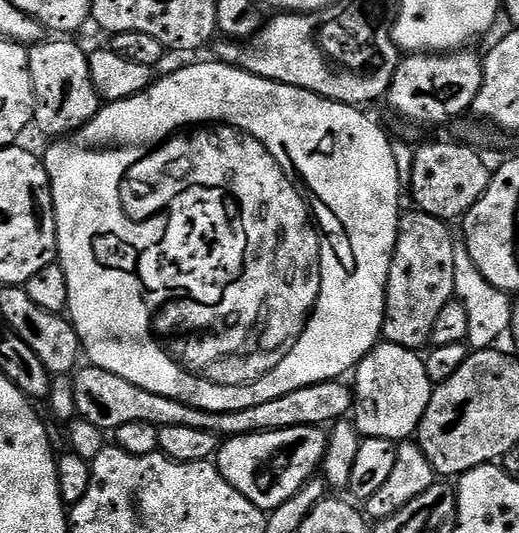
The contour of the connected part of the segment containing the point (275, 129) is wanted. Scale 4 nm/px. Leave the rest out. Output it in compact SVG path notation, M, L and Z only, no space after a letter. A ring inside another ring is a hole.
M210 61L210 62L211 62L211 63L191 63L191 64L189 64L189 65L188 65L188 67L179 67L179 68L177 68L177 69L176 69L176 71L171 71L171 72L169 72L169 73L168 73L168 75L163 75L163 74L160 74L160 75L159 75L159 76L158 76L158 78L156 78L156 80L155 80L155 82L153 82L153 83L150 83L150 85L149 85L149 86L148 86L148 87L147 87L147 88L146 88L146 89L145 89L145 90L143 90L143 91L142 91L142 93L141 93L141 94L140 94L140 95L134 95L134 96L133 96L133 97L129 97L129 98L128 98L128 99L122 99L122 100L121 100L121 101L117 101L117 102L116 102L116 103L107 103L107 104L106 104L106 105L103 105L103 106L100 106L100 108L99 108L99 111L98 111L98 112L97 112L97 113L96 113L96 115L95 115L95 116L94 116L94 117L92 117L92 119L90 119L90 121L89 121L89 122L88 122L88 123L87 123L87 124L86 124L86 125L84 125L84 127L80 127L80 128L79 128L79 130L77 130L77 131L73 131L73 132L71 132L71 134L70 134L70 135L64 135L64 136L62 136L62 137L59 137L59 138L56 138L56 139L55 139L55 140L54 140L54 142L52 142L52 143L55 143L55 144L53 144L53 145L52 145L52 147L51 147L51 148L49 148L49 149L48 149L48 151L47 151L47 152L45 152L45 153L44 153L44 152L42 152L42 155L41 155L41 158L42 158L42 161L43 161L43 168L44 168L44 169L46 169L46 170L47 170L47 176L48 176L48 177L49 177L49 181L50 181L50 182L51 182L51 185L52 185L52 188L55 188L55 189L59 189L59 187L75 187L75 191L59 191L59 190L56 190L56 191L55 191L55 192L54 192L54 196L55 196L55 230L56 230L56 231L58 231L58 232L60 232L60 233L66 233L66 231L79 231L79 243L80 243L80 247L79 247L79 251L80 251L80 253L81 253L81 254L83 254L83 255L88 255L88 256L87 256L87 257L83 257L83 258L82 258L82 257L81 257L81 256L79 256L79 255L77 255L77 256L75 256L75 257L74 257L74 259L73 259L73 261L74 261L74 263L75 263L75 264L77 264L77 265L79 265L79 275L74 275L74 274L72 274L72 275L71 275L71 276L70 276L70 278L68 278L68 281L67 281L67 305L66 305L66 310L67 310L67 311L68 311L68 312L69 312L69 318L70 318L70 321L71 321L71 323L72 323L72 325L73 325L73 326L74 326L74 327L75 327L75 331L76 331L76 332L77 332L77 334L78 334L78 335L79 335L79 342L80 342L80 344L81 344L81 351L82 351L82 354L83 354L83 355L84 355L84 356L85 356L85 359L86 359L86 362L87 362L87 363L88 363L88 364L90 364L90 366L93 366L93 367L100 367L100 368L101 368L101 369L105 369L105 370L106 370L106 371L108 371L108 372L109 372L109 373L117 373L117 377L125 377L125 381L129 381L129 382L130 382L130 383L132 383L132 384L133 384L133 385L137 385L137 386L138 386L138 387L140 387L140 388L141 388L141 389L145 389L145 390L146 390L146 391L148 391L148 392L149 392L149 393L157 393L157 394L158 394L158 395L160 395L160 396L161 396L161 397L173 397L173 401L181 401L181 402L182 402L182 403L184 403L184 404L185 404L185 405L189 405L189 406L190 406L190 407L192 407L192 408L193 408L193 409L201 409L201 410L202 410L202 411L212 411L212 412L213 412L213 413L233 413L233 412L234 412L234 411L236 411L236 410L237 410L237 409L253 409L253 405L265 405L265 401L273 401L273 400L274 400L274 399L275 399L275 398L276 398L276 397L285 397L285 393L293 393L293 389L305 389L305 385L317 385L317 384L318 384L318 383L329 383L329 382L332 382L332 381L339 381L339 380L342 380L342 379L343 379L343 378L344 378L344 376L343 376L343 374L345 374L345 373L346 373L346 371L347 371L347 374L348 374L348 373L351 373L351 372L354 372L354 370L355 370L355 368L356 368L356 367L357 367L357 366L358 366L358 364L359 364L359 362L361 362L361 360L362 360L362 359L363 359L363 358L365 358L365 357L366 357L366 355L367 355L367 354L369 354L369 352L370 352L370 351L371 351L371 350L372 350L372 349L374 349L374 347L375 347L375 346L376 346L376 344L377 344L377 343L379 343L379 342L380 342L380 339L381 339L381 336L382 336L382 333L383 333L383 317L384 317L384 315L386 315L386 314L387 314L387 288L386 288L386 285L387 285L387 278L388 278L388 277L389 277L389 273L390 273L390 272L391 272L391 256L392 256L392 255L394 255L394 254L395 254L395 242L396 242L396 241L397 241L397 237L398 237L398 236L399 236L399 220L400 220L400 218L401 218L401 210L400 210L400 211L399 211L399 163L398 163L398 161L397 161L397 160L395 160L395 151L394 151L394 149L393 149L393 148L391 148L391 139L390 139L390 137L389 137L389 136L387 136L387 135L386 135L386 133L385 133L385 132L383 132L383 131L382 131L382 129L381 129L381 128L379 128L379 127L378 127L378 125L377 125L377 124L375 124L375 123L374 123L374 121L373 121L373 120L371 120L371 119L370 119L370 117L369 117L369 116L367 116L367 115L366 115L366 113L365 113L365 112L363 112L363 111L366 111L366 110L363 110L363 109L360 109L360 108L359 108L359 107L358 107L358 106L355 106L355 105L352 105L352 104L349 104L349 103L338 103L338 102L337 102L337 101L333 101L333 100L332 100L332 99L326 99L326 98L325 98L325 97L321 97L321 96L320 96L320 95L318 95L318 94L317 94L317 93L309 93L309 92L308 92L308 91L306 91L306 90L305 90L305 89L297 89L297 88L296 88L296 87L294 87L294 86L293 86L293 85L285 85L285 84L284 84L284 83L274 83L274 81L273 81L273 80L272 80L272 79L262 79L262 78L261 78L261 77L257 77L257 76L256 76L256 75L254 75L254 74L253 74L253 73L249 73L249 72L248 72L248 71L244 71L244 70L243 70L243 68L241 68L241 67L233 67L233 66L231 66L231 64L230 64L230 63L220 63L220 62L218 62L218 61ZM151 147L152 147L152 149L153 149L153 153L155 153L155 155L153 155L153 157L149 157L149 159L147 159L147 161L140 161L140 160L139 160L139 157L141 157L141 156L144 156L144 155L145 155L145 153L149 153L149 149L150 149L150 148L151 148ZM128 167L132 167L132 168L133 168L133 173L127 173L127 169L128 169ZM125 180L126 180L126 181L133 181L133 182L134 182L134 183L141 183L141 191L138 191L138 192L137 192L137 194L136 194L136 195L135 195L135 196L136 196L136 198L137 198L137 199L138 199L138 198L140 198L140 197L145 197L145 201L139 201L139 202L141 202L141 203L142 203L142 204L143 204L143 207L145 207L145 209L143 209L143 212L141 212L141 214L140 214L140 215L139 215L139 216L138 216L138 218L139 218L139 219L140 219L140 220L141 220L141 221L140 221L140 220L139 220L139 219L138 219L138 218L135 218L135 219L134 219L134 220L133 220L133 221L132 221L132 223L127 223L127 220L128 220L128 219L129 219L129 218L130 218L130 217L131 217L131 215L130 215L130 214L128 214L128 215L119 215L119 208L120 208L120 206L119 206L119 203L115 203L115 190L117 190L117 188L119 188L119 187L121 187L121 186L124 186L124 183L125 183ZM304 189L305 189L305 190L306 190L306 192L307 192L307 196L309 196L309 197L313 197L313 198L314 198L314 199L315 199L315 200L316 200L316 201L317 201L317 209L318 209L318 211L319 211L319 213L320 213L320 216L321 216L321 225L322 225L322 226L323 226L323 227L324 227L324 228L325 228L325 230L326 230L326 231L327 231L327 232L326 232L326 233L325 233L325 251L323 251L323 252L322 252L322 253L321 253L321 275L315 275L315 235L311 235L311 223L307 223L307 215L303 215L303 199L299 199L299 191L303 191L303 190L304 190ZM145 220L153 220L153 225L155 225L155 223L157 223L157 235L155 235L155 227L146 227L146 225L145 225L145 224L144 224L144 223L143 223L143 222L142 222L142 221L145 221ZM165 227L167 227L167 231L169 231L169 238L170 238L170 241L146 241L146 240L147 240L147 239L161 239L161 235L163 235L163 233L165 233ZM154 319L155 319L155 331L156 331L156 333L157 333L157 334L159 334L159 335L160 335L160 337L161 337L161 338L163 338L163 343L164 343L164 345L165 345L165 346L167 346L167 351L168 351L168 353L169 353L169 354L171 354L171 355L172 355L172 357L173 357L173 358L175 358L175 359L176 359L176 361L177 361L177 362L179 362L179 363L180 363L180 364L179 364L179 363L174 363L174 361L173 361L173 360L171 360L171 359L170 359L170 357L169 357L169 356L167 356L167 355L166 355L166 353L165 353L165 352L163 352L163 351L162 351L162 349L161 349L161 348L159 348L159 343L158 343L158 341L157 341L157 340L155 340L155 339L154 339L154 337L153 337L153 336L151 336L151 322L153 322L153 321L154 321Z

